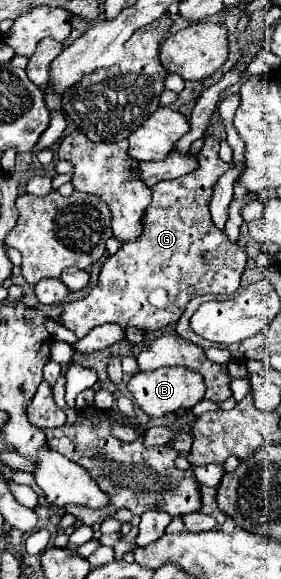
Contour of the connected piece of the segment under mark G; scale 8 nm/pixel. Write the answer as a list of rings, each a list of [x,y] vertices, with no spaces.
[[[208,136],[204,140],[202,150],[198,152],[198,170],[186,176],[180,176],[176,180],[164,180],[152,186],[152,202],[146,208],[144,214],[144,232],[142,238],[126,242],[120,246],[120,250],[110,256],[100,272],[98,286],[90,290],[88,296],[76,298],[72,302],[64,304],[62,312],[62,324],[72,330],[78,338],[84,338],[94,326],[114,322],[120,324],[122,328],[134,326],[140,330],[160,330],[168,324],[178,322],[182,316],[186,304],[202,294],[232,294],[240,286],[240,276],[246,268],[246,254],[238,244],[228,242],[222,230],[218,230],[212,224],[210,218],[210,198],[212,198],[212,188],[218,180],[220,174],[224,174],[230,164],[222,162],[218,158],[218,146],[220,142],[214,136]]]

